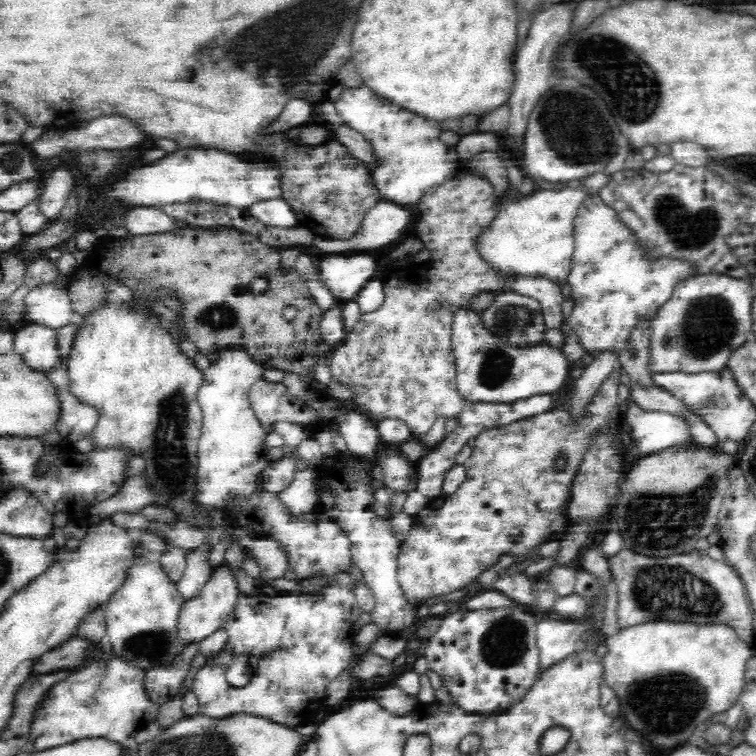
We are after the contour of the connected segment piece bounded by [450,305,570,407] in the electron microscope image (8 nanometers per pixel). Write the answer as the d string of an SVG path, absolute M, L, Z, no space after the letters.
M468 307L452 309L452 350L456 360L455 388L462 407L474 403L513 404L530 396L554 392L561 388L569 373L568 361L562 351L548 344L530 348L514 348L504 339L487 332L478 314Z

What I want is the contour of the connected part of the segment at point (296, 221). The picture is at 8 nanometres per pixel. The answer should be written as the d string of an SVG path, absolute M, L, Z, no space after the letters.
M283 198L254 204L254 207L250 211L262 223L271 227L274 226L274 228L292 230L292 228L300 226L300 216Z

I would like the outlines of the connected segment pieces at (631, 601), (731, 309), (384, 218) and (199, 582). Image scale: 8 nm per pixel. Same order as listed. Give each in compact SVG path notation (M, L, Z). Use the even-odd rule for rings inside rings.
M623 548L616 556L607 559L612 576L617 588L617 624L620 629L625 629L644 622L682 622L682 624L726 624L732 626L736 634L746 642L753 642L754 609L746 594L746 587L738 571L728 568L726 562L718 562L716 556L710 556L704 550L694 550L690 554L674 554L674 556L646 556L636 554ZM694 580L700 580L700 588L692 586Z
M702 273L697 274L695 277L684 280L682 283L677 285L674 290L674 295L658 310L658 315L654 318L651 323L650 328L650 344L649 344L649 355L646 361L646 368L651 373L661 373L661 372L674 372L674 371L684 371L684 372L700 372L700 371L717 371L718 369L726 367L726 361L730 353L744 344L747 340L752 339L753 333L753 317L752 317L752 307L755 300L755 295L753 294L752 288L746 279L733 278L733 276L728 276L721 273Z
M378 201L374 208L364 214L362 224L351 234L349 239L334 239L328 237L328 254L338 255L338 252L364 252L378 250L392 242L398 242L410 222L410 212L398 204Z
M202 544L186 552L186 570L182 578L177 582L178 590L184 600L198 596L211 574L216 572L216 567L212 566L212 547L211 544Z

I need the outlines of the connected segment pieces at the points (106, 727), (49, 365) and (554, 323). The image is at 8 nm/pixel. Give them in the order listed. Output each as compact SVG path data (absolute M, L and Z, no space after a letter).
M114 655L100 656L100 660L88 668L72 671L72 676L58 682L40 704L24 752L34 754L62 744L98 737L112 738L126 749L136 751L136 735L148 728L158 708L156 703L151 703L143 695L143 676L143 668Z
M31 323L16 330L14 334L13 351L21 356L22 362L26 366L46 374L60 361L56 352L56 330Z
M543 279L522 280L514 284L514 292L538 301L543 309L545 329L558 329L563 323L562 303L565 295Z

